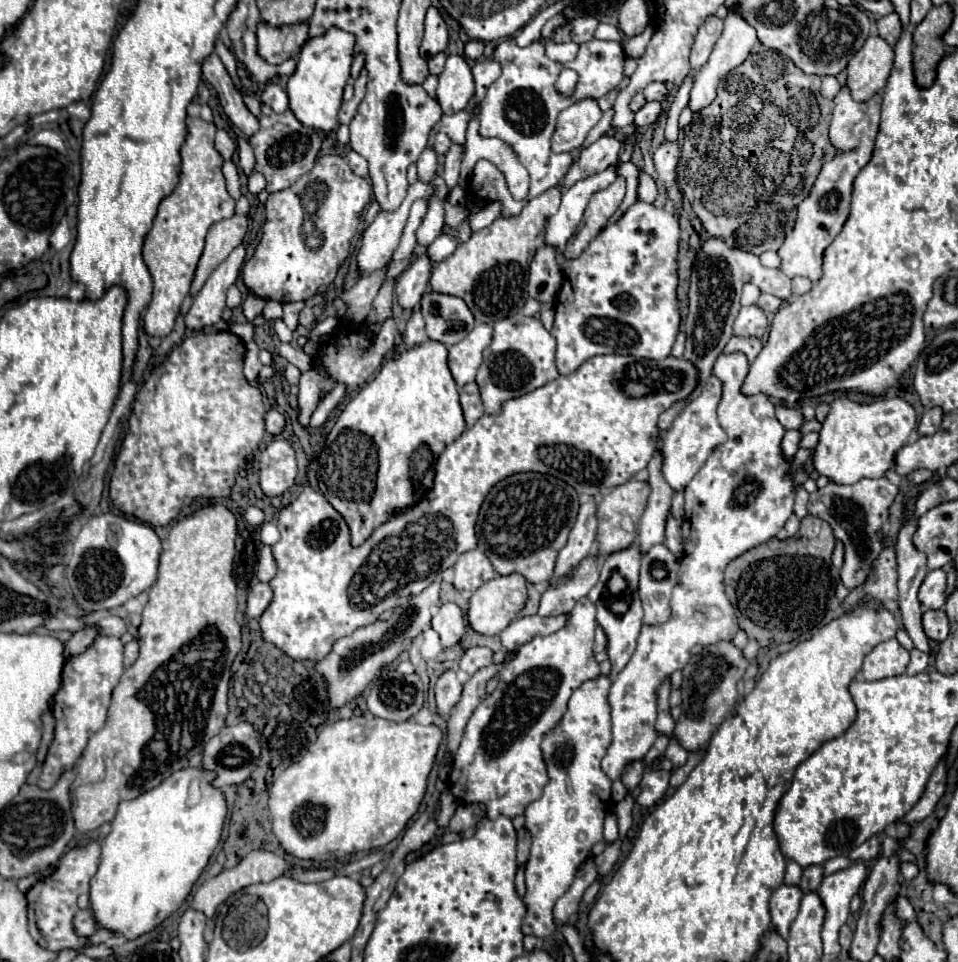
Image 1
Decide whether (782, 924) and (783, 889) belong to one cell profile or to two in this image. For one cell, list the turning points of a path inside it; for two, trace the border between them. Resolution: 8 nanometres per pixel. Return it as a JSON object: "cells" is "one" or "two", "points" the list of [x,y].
{"cells":"one","points":[[791,906],[783,901]]}

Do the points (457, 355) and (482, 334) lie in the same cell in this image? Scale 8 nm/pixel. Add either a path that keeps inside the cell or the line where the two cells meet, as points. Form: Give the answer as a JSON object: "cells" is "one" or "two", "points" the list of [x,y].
{"cells":"one","points":[[458,356]]}

